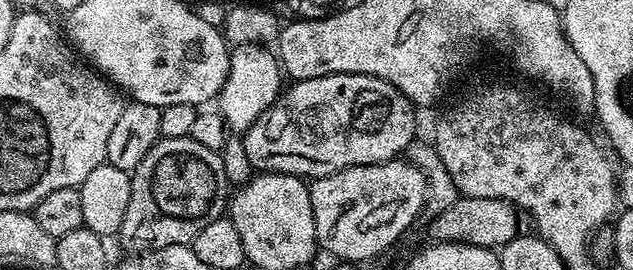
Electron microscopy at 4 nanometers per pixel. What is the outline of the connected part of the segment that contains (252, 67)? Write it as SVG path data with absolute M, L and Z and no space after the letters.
M238 45L230 52L229 74L219 94L219 112L230 134L243 135L263 111L273 106L283 89L281 77L283 78L283 70L278 58L268 48L259 45Z

